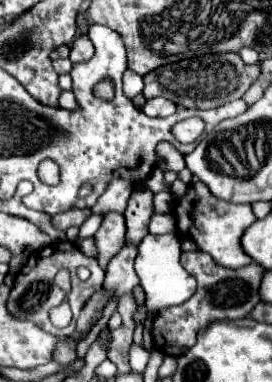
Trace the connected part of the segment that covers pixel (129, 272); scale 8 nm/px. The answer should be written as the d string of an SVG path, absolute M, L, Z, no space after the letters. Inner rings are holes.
M125 246L111 262L105 274L105 284L103 288L111 292L109 300L121 300L121 296L129 294L137 284L139 276L133 268L133 262L137 258L137 248L135 246Z

